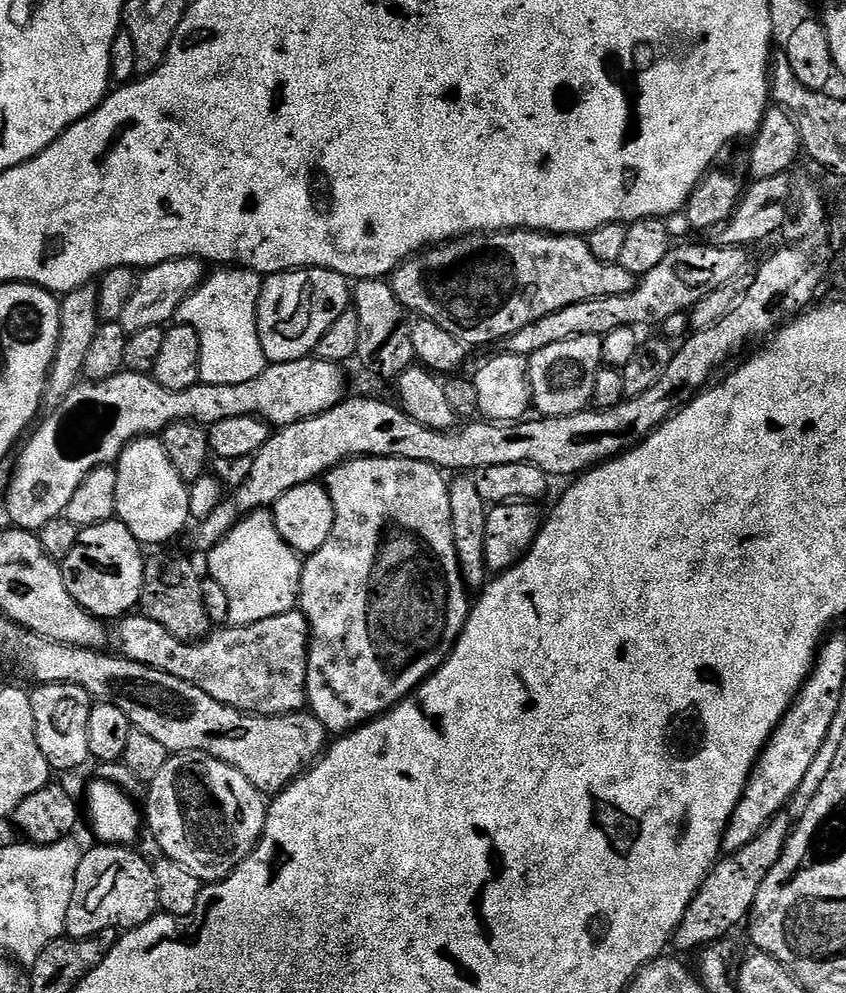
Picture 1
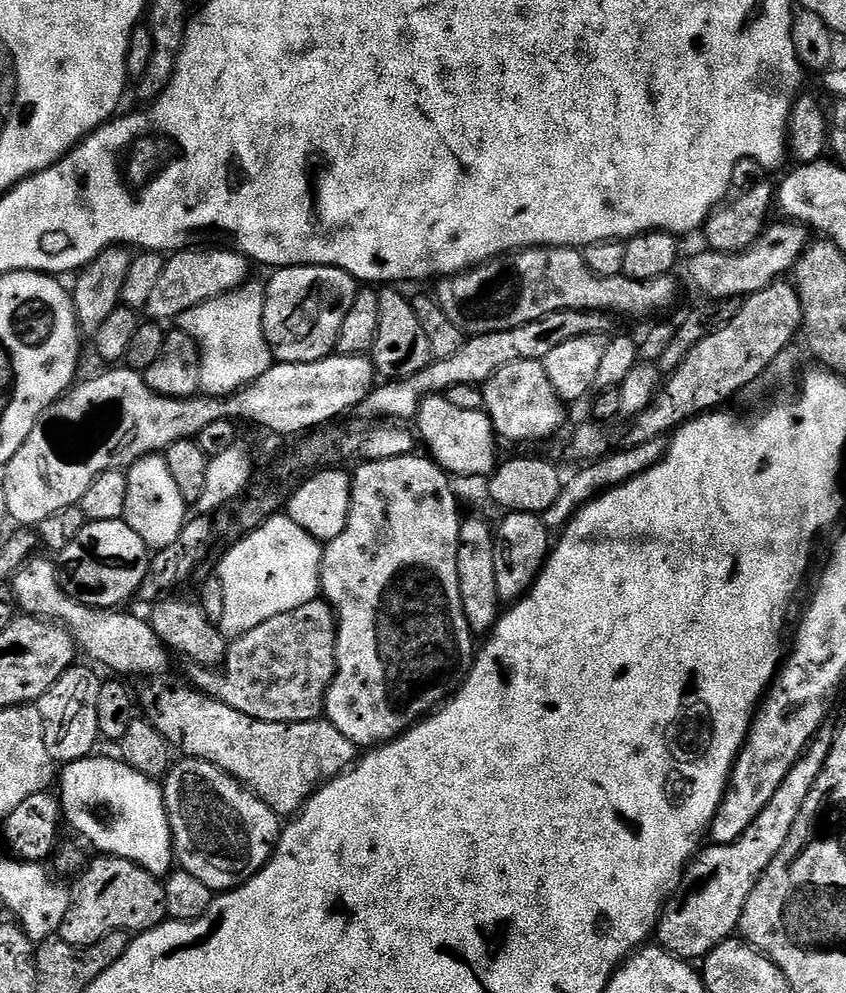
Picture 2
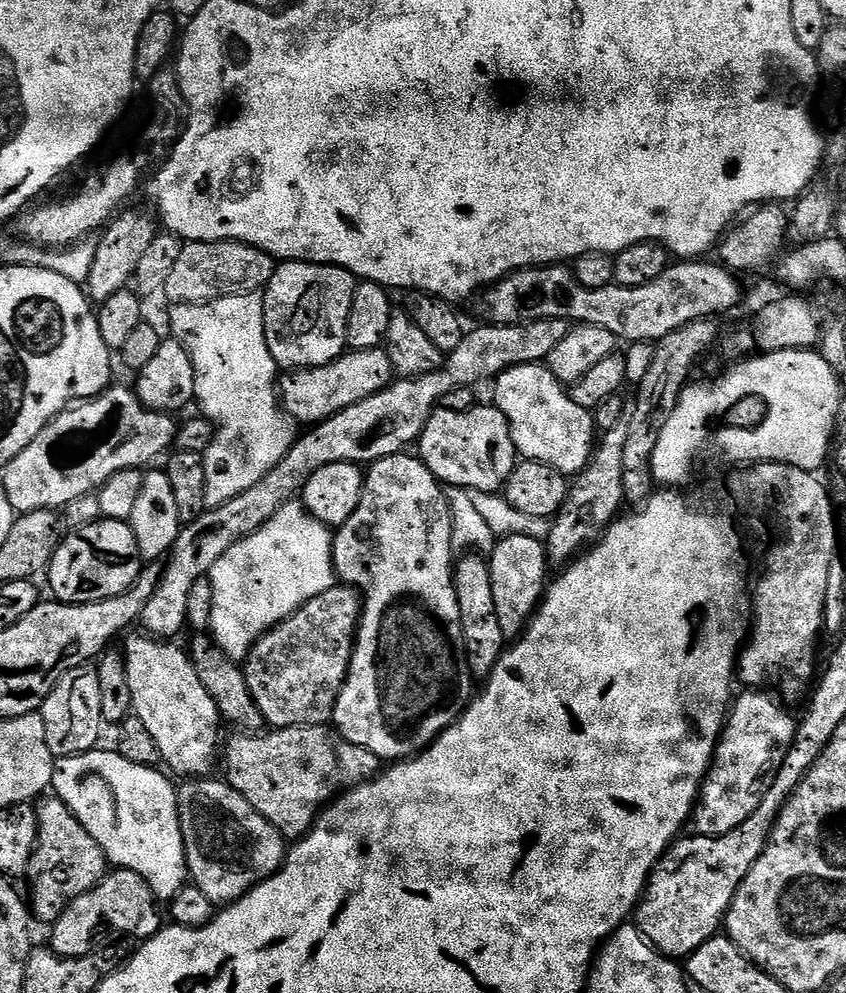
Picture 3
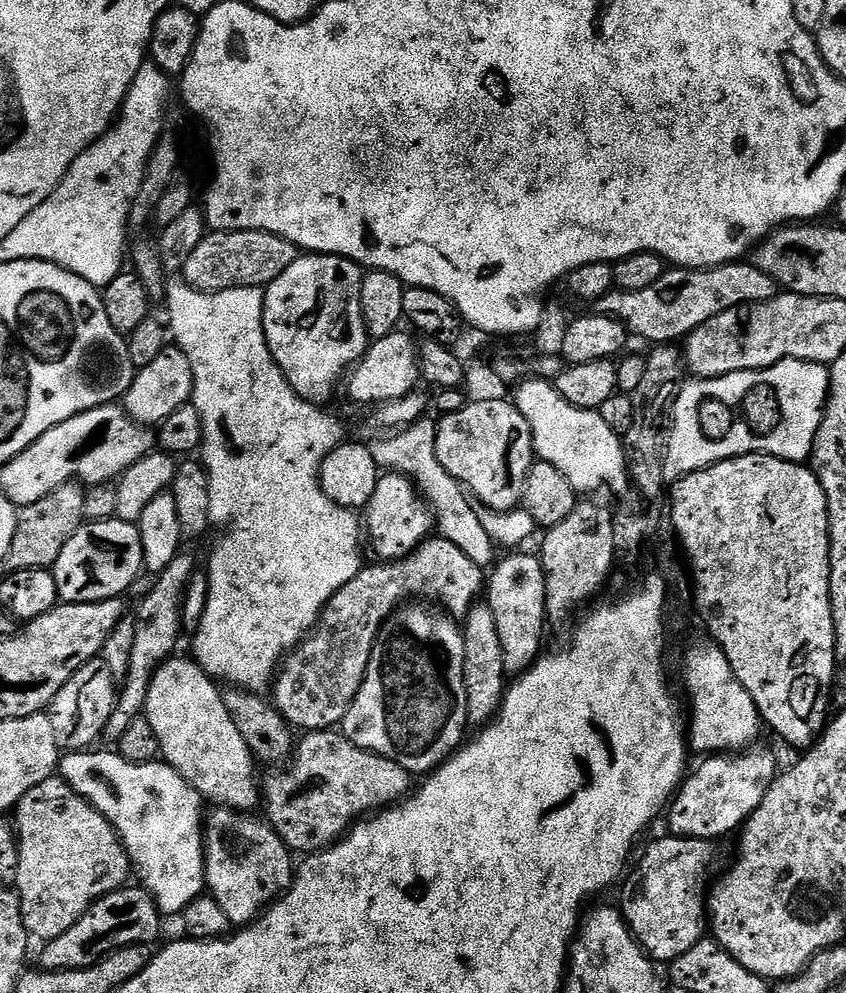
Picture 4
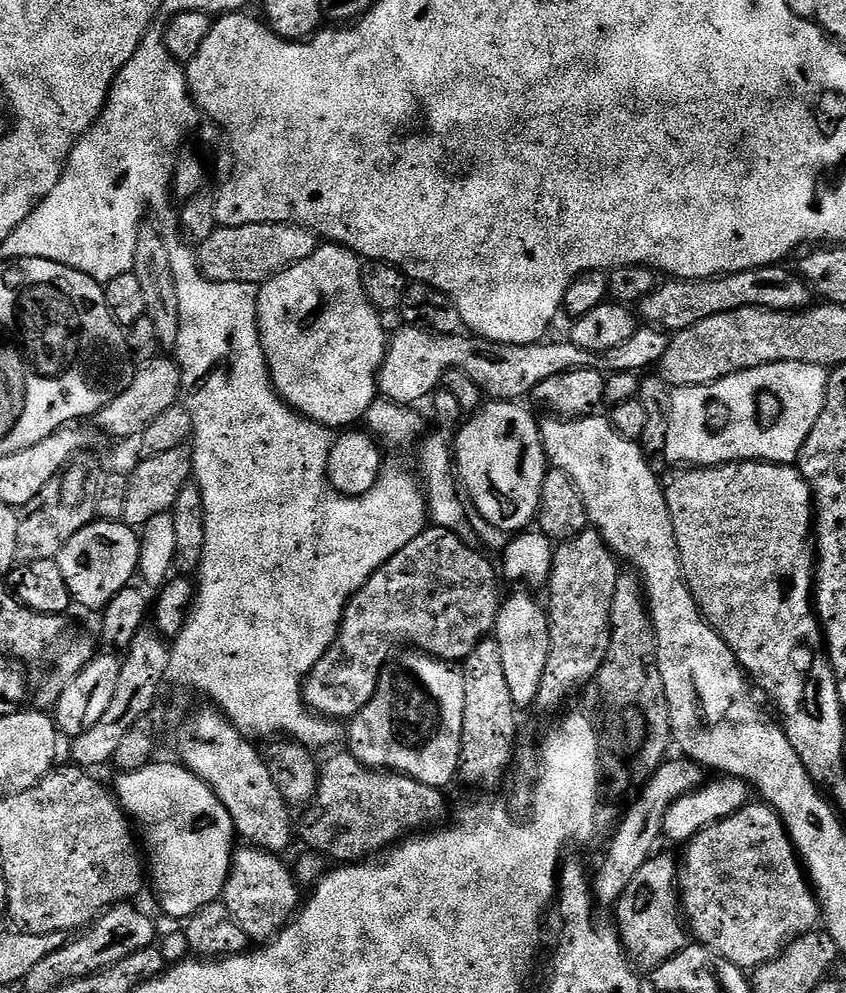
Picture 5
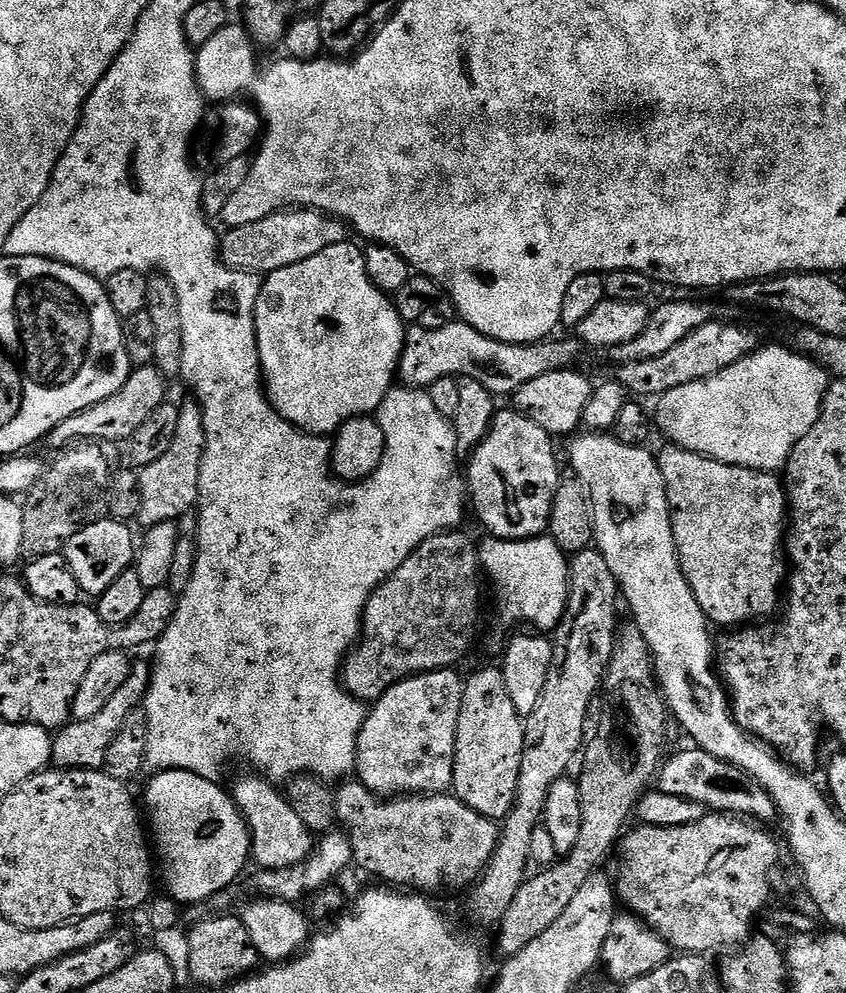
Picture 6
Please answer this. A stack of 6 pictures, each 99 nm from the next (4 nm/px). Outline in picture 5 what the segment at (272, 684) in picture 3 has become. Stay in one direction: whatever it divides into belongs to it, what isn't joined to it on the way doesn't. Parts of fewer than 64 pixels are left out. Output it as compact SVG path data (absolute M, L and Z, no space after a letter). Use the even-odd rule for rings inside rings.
M436 525L425 527L424 532L414 538L414 542L402 546L394 558L387 560L348 599L334 642L304 678L302 691L305 705L318 716L326 716L337 722L351 721L364 709L366 702L374 698L380 671L397 651L396 643L408 643L404 645L451 664L465 660L474 647L495 629L499 612L496 590L500 576L497 567L495 570L491 562L482 556L484 554L476 550L454 532Z

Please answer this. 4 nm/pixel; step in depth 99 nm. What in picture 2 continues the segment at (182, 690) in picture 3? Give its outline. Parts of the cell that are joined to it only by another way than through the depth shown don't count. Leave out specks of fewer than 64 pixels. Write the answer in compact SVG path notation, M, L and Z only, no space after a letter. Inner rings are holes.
M33 558L20 567L10 581L16 607L21 613L41 620L53 621L71 632L79 651L92 660L105 664L109 673L124 676L144 676L140 678L160 678L168 668L169 649L165 648L158 634L154 634L151 623L140 616L131 616L128 610L105 610L89 608L79 604L60 585L58 568L48 560Z

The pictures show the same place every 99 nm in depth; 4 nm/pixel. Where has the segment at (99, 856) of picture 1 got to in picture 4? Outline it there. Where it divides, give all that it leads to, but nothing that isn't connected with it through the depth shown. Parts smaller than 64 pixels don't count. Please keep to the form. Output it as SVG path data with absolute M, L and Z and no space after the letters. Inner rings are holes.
M125 886L119 888L110 894L106 894L101 900L96 900L88 907L86 914L82 918L78 918L78 922L74 922L74 926L70 926L70 930L66 930L66 934L58 934L58 938L47 941L47 943L41 947L44 949L40 952L39 967L45 972L82 970L83 968L94 966L114 948L130 946L131 944L155 945L157 943L156 939L160 936L162 913L147 888L143 886L132 887L133 886Z

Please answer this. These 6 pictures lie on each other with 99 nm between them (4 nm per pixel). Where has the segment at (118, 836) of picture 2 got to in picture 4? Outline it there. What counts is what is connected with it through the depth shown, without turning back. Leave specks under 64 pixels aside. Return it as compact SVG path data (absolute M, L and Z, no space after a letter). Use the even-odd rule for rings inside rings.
M85 750L61 755L58 765L59 775L79 796L86 798L116 828L128 855L131 871L141 885L147 888L154 902L165 917L179 917L194 902L194 898L205 895L204 882L204 822L206 808L200 793L193 790L174 771L163 762L135 764L119 751L96 752Z

